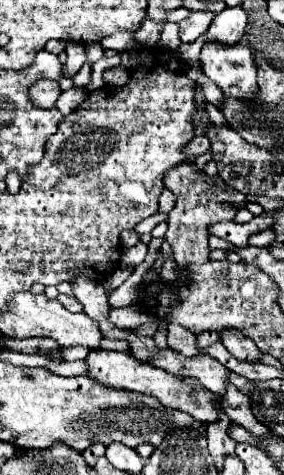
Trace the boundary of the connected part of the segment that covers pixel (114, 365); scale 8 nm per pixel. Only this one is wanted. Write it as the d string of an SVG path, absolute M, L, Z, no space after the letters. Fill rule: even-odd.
M92 350L86 358L90 372L88 376L94 382L100 382L104 386L116 386L116 388L124 388L124 390L136 390L148 396L158 398L166 408L174 408L180 412L190 414L194 420L198 420L200 424L214 424L220 420L218 416L218 408L216 408L216 400L218 396L214 392L202 390L202 386L196 384L186 384L180 380L180 376L168 374L164 370L156 370L152 366L140 366L140 362L136 362L130 354L124 352L106 352L106 350Z

